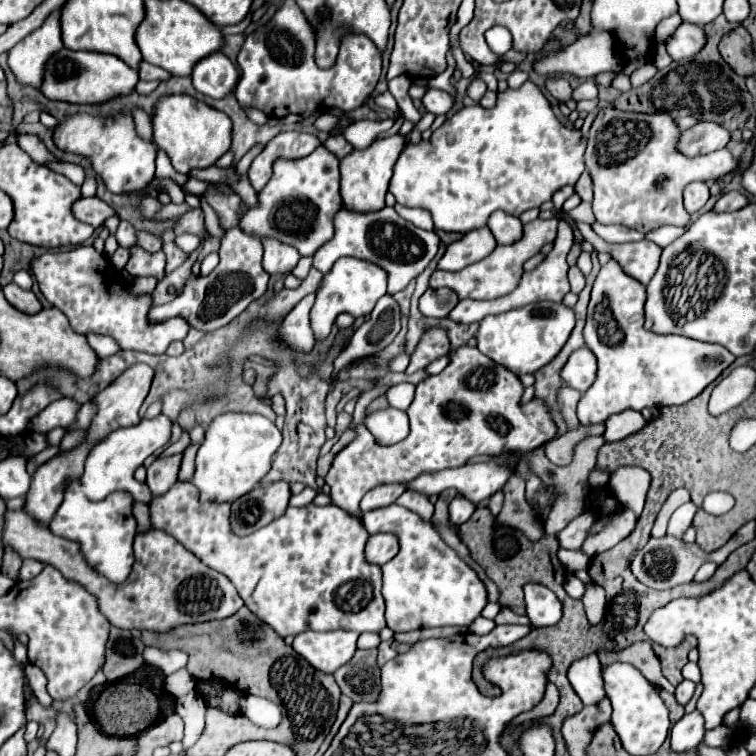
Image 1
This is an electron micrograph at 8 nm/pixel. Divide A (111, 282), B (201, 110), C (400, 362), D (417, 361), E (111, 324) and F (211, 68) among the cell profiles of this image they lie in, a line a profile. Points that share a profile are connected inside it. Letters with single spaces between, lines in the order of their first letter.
A E
B
C
D
F

